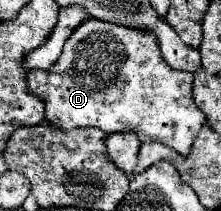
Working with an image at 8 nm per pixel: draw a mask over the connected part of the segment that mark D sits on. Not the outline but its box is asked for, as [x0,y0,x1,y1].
[27,18,205,156]

